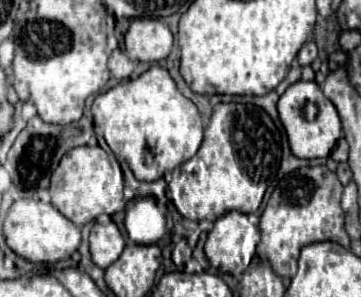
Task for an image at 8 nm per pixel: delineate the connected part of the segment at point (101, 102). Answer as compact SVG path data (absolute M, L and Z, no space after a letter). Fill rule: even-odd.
M152 65L136 79L128 79L92 103L94 127L102 131L108 147L118 159L124 159L138 181L156 181L164 173L188 161L202 143L204 123L196 105L186 99L172 81L170 73Z

